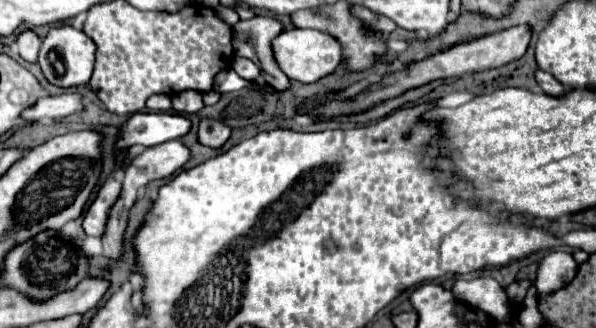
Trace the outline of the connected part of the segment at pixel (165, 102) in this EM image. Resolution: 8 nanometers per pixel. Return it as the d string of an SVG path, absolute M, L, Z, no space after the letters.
M156 94L156 96L148 98L146 108L148 110L156 110L156 112L170 112L172 110L172 100L166 94Z

